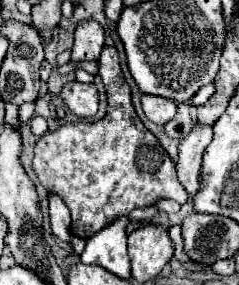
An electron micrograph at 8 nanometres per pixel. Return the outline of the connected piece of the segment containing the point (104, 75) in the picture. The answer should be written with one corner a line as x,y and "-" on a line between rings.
106,46
98,58
98,74
108,92
108,112
94,124
76,122
64,124
58,130
42,136
34,148
34,170
42,186
58,194
72,214
72,234
88,240
118,216
126,216
134,208
144,208
160,198
184,204
186,188
176,176
174,162
160,146
158,138
140,122
126,84
118,52

